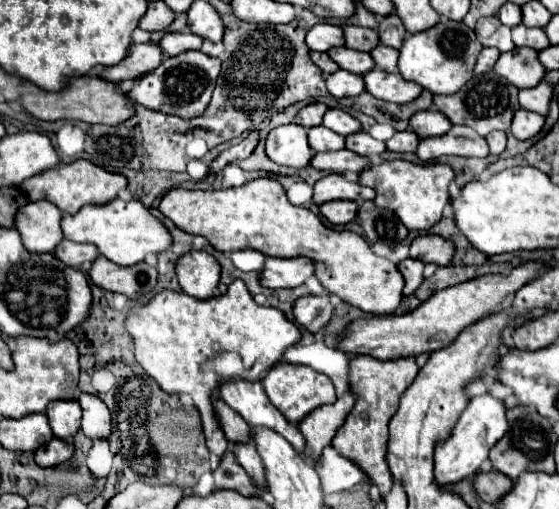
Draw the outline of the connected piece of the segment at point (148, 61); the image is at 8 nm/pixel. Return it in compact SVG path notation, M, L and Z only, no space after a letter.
M142 43L142 45L130 45L128 55L112 65L112 67L96 67L90 75L96 75L106 81L124 81L124 79L136 79L152 69L156 69L164 59L162 49L156 43Z

